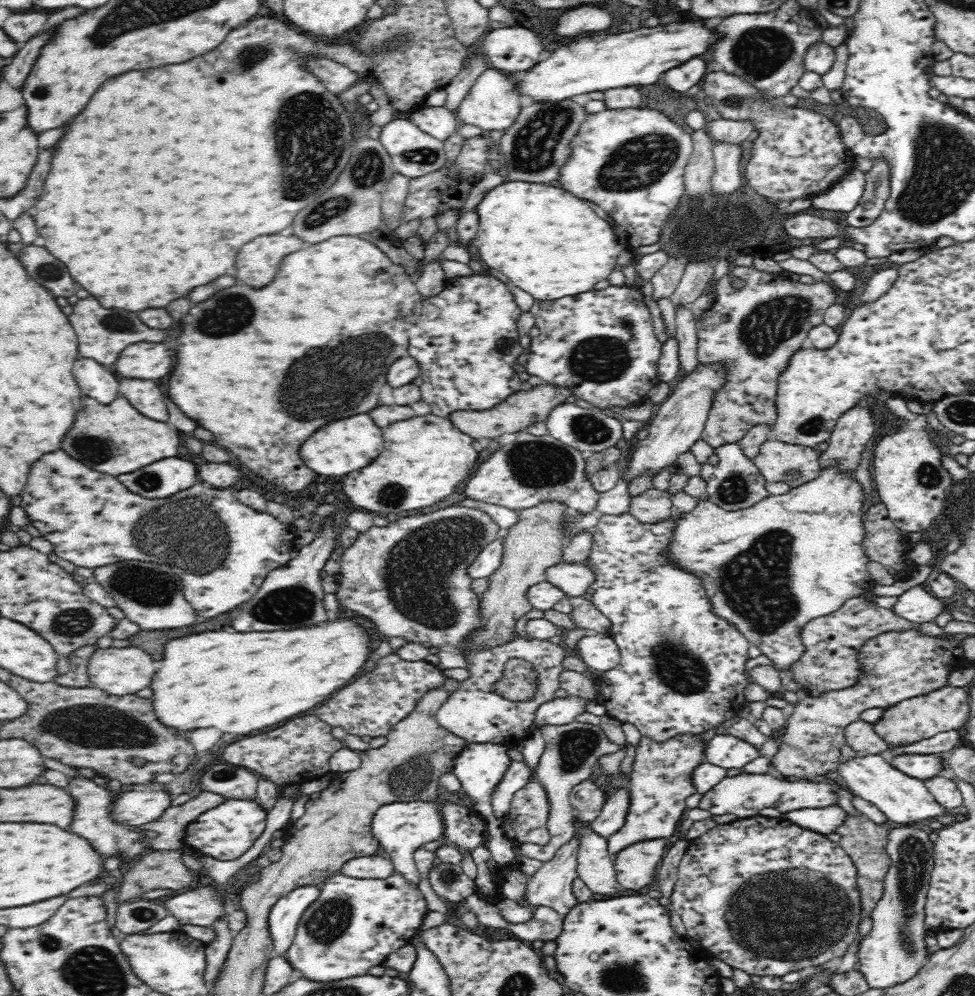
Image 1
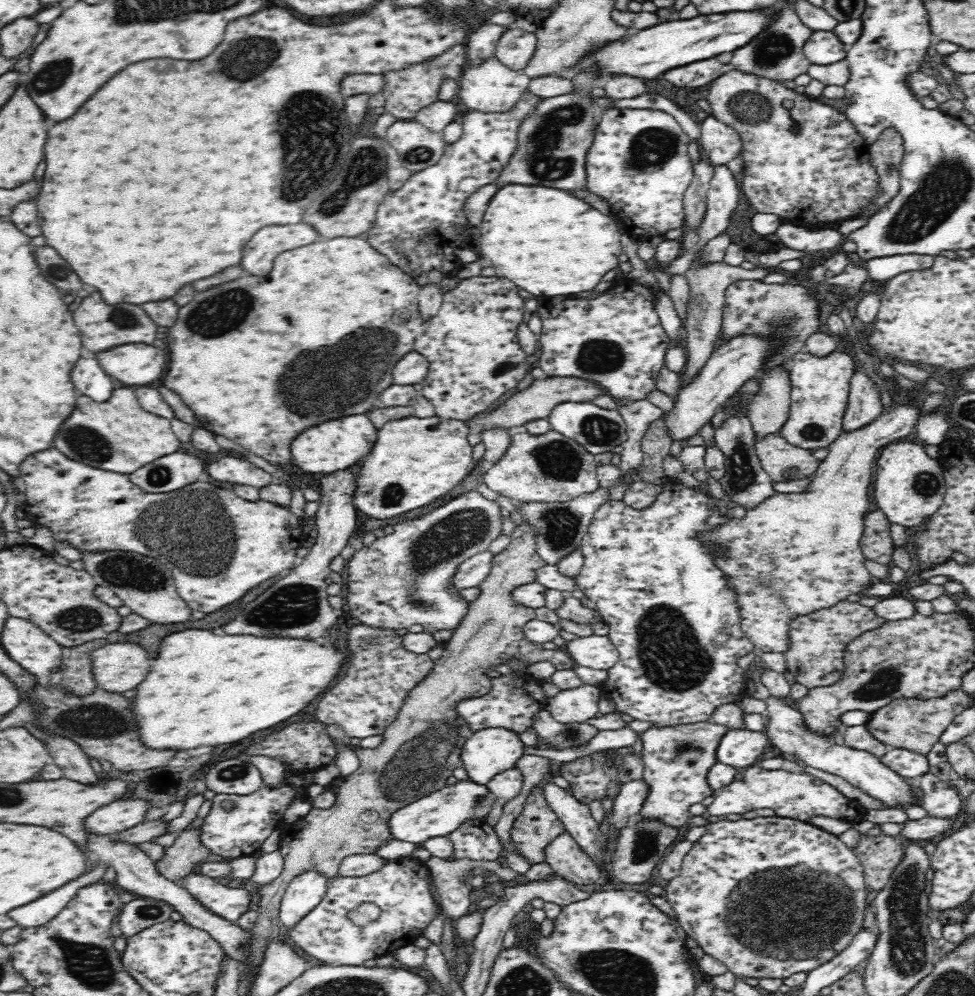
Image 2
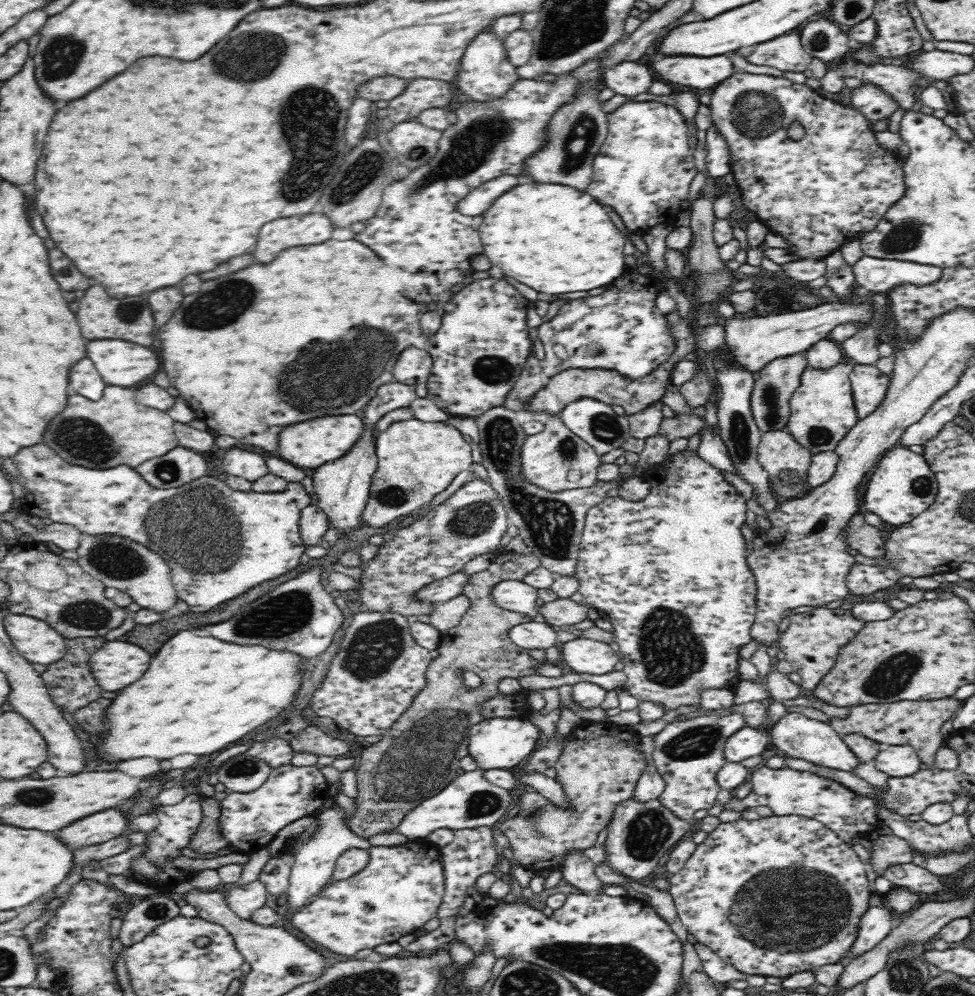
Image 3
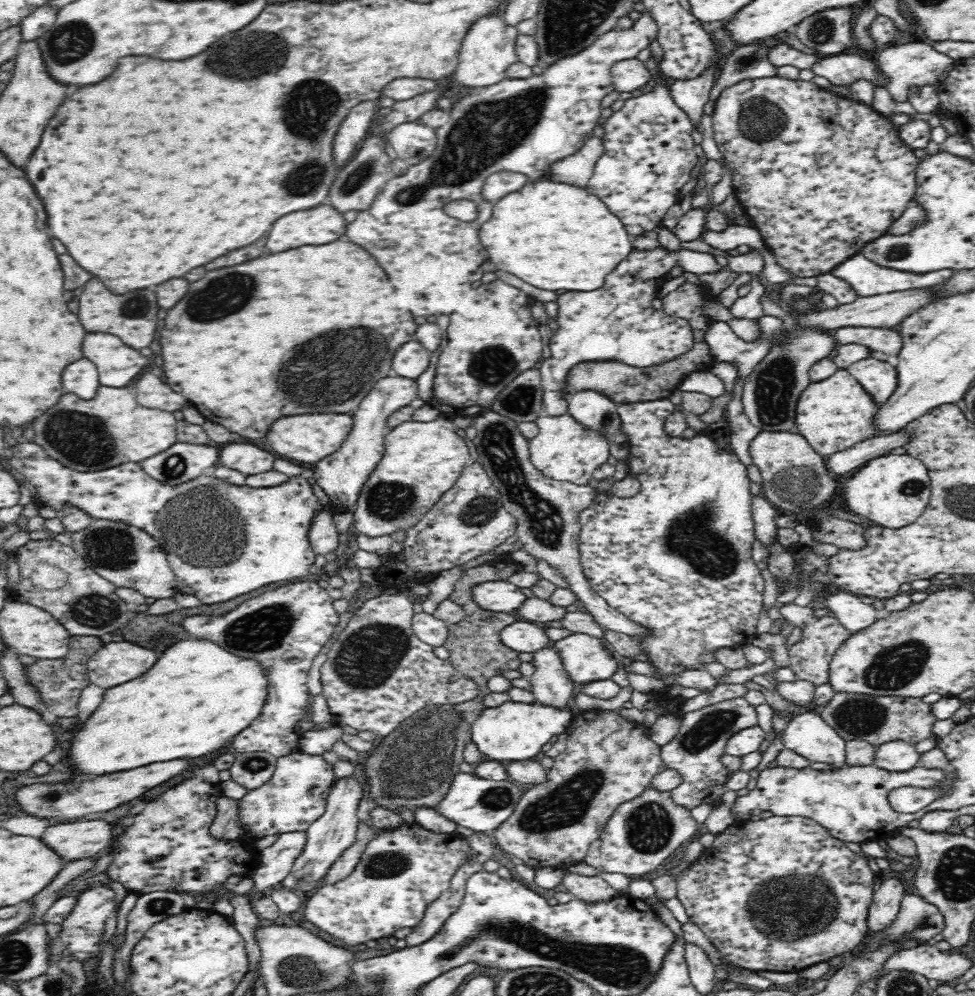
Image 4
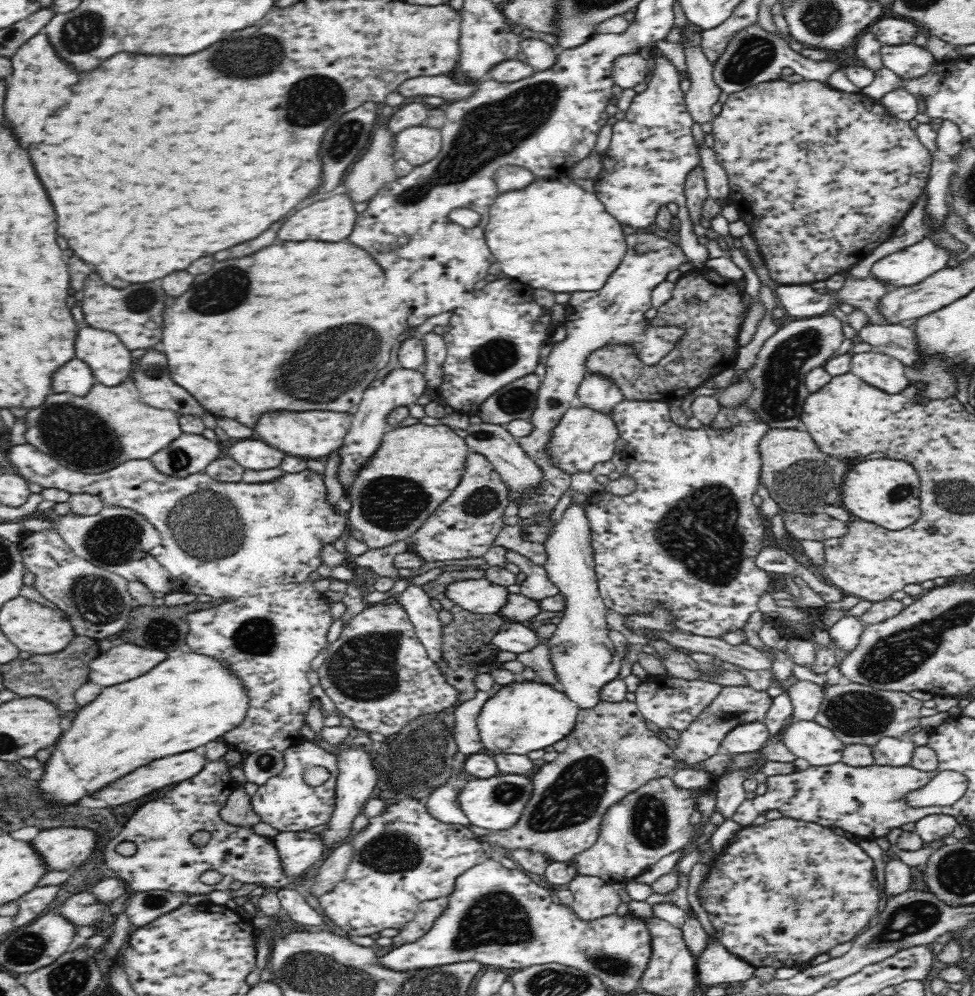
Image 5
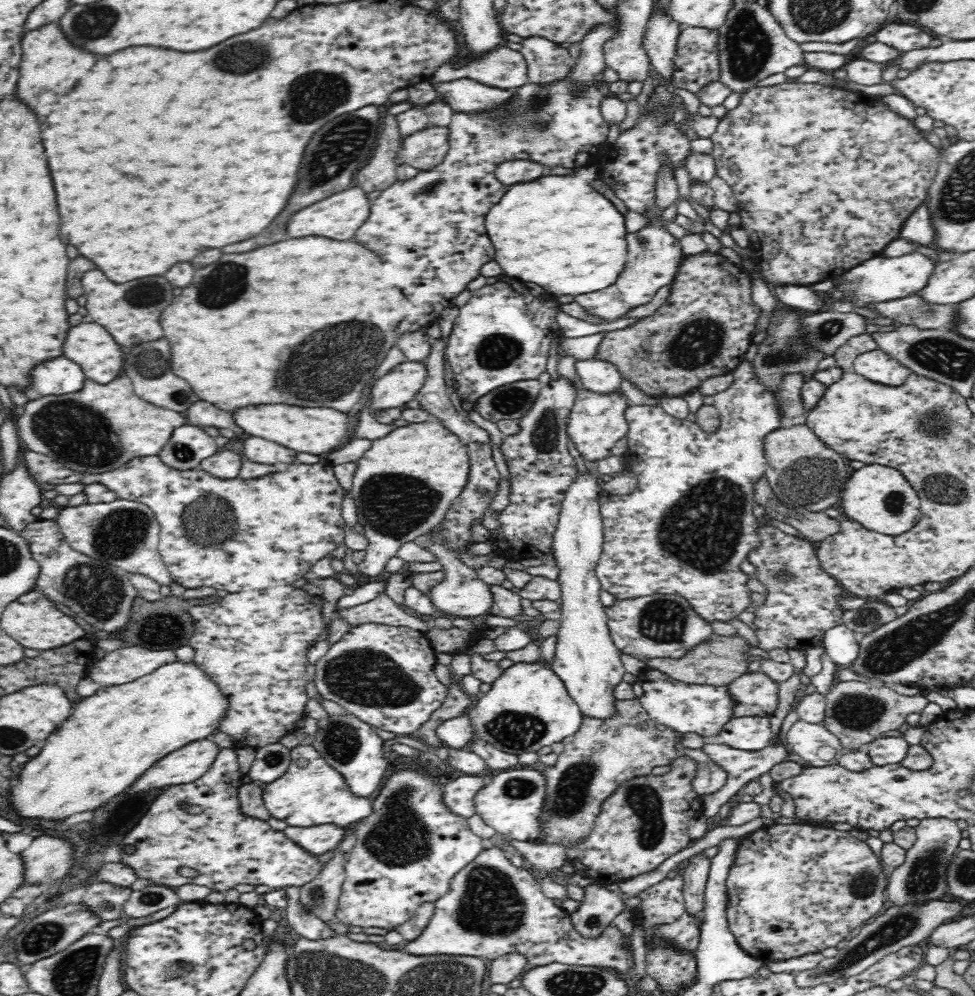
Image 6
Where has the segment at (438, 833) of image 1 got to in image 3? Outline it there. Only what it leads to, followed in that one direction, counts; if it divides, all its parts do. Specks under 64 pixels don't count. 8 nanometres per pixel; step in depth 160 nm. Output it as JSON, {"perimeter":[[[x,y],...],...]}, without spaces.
{"perimeter":[[[481,769],[464,772],[456,776],[453,782],[442,789],[436,796],[422,801],[413,811],[410,811],[397,826],[396,831],[406,838],[427,838],[430,832],[438,828],[448,828],[453,831],[473,829],[478,827],[494,827],[507,816],[512,806],[512,794],[509,790],[490,783],[483,776]]]}

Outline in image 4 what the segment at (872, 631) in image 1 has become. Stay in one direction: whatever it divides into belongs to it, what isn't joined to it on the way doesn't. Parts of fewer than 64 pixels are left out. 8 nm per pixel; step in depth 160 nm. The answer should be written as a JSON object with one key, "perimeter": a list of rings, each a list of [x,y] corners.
{"perimeter":[[[794,602],[784,603],[779,611],[794,626],[803,626],[802,639],[789,648],[789,667],[795,672],[798,680],[807,680],[816,686],[824,684],[829,680],[829,666],[832,658],[838,648],[842,646],[845,640],[848,640],[852,634],[846,627],[838,623],[836,617],[823,616],[819,620],[812,617],[812,609],[806,606],[800,606]]]}

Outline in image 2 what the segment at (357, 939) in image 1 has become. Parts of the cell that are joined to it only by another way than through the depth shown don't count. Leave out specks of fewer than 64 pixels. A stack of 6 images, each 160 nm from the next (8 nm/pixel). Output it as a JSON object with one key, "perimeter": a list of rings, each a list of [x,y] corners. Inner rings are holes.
{"perimeter":[[[412,856],[384,859],[384,864],[364,876],[336,877],[328,886],[322,900],[298,922],[289,929],[290,938],[293,938],[296,946],[300,946],[306,954],[320,960],[320,964],[330,966],[342,966],[351,964],[360,966],[364,960],[384,956],[391,951],[396,951],[402,946],[412,946],[414,940],[422,935],[423,930],[436,918],[440,912],[440,900],[435,898],[436,886],[431,871],[422,860]],[[364,902],[374,902],[381,912],[378,919],[369,921],[360,926],[356,924],[350,914]]]}

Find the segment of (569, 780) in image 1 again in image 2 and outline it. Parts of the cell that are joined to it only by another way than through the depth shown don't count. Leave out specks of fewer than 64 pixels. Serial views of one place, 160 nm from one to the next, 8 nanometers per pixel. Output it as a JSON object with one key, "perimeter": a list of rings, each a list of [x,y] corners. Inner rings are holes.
{"perimeter":[[[545,708],[537,713],[533,728],[542,743],[554,745],[558,750],[580,747],[583,743],[588,743],[599,732],[587,723],[558,723]],[[568,832],[558,836],[546,848],[545,862],[550,864],[556,875],[582,886],[594,884],[602,873],[593,858],[582,850]]]}

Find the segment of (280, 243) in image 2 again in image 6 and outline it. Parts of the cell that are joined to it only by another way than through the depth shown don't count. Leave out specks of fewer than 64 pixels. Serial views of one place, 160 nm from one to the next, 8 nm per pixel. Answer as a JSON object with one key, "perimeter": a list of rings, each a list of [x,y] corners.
{"perimeter":[[[350,188],[346,192],[338,192],[318,204],[312,204],[304,210],[300,210],[296,216],[292,216],[288,224],[288,236],[290,238],[302,238],[302,236],[330,236],[334,240],[350,240],[356,230],[369,220],[371,211],[371,199],[362,188]]]}

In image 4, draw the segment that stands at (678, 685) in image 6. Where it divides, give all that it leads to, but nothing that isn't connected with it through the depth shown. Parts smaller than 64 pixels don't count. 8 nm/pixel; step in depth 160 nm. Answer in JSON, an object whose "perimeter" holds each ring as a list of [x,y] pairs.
{"perimeter":[[[636,690],[632,693],[630,702],[640,711],[654,712],[658,717],[674,714],[681,719],[684,716],[681,709],[683,698],[679,695],[670,697],[663,691],[642,693]]]}

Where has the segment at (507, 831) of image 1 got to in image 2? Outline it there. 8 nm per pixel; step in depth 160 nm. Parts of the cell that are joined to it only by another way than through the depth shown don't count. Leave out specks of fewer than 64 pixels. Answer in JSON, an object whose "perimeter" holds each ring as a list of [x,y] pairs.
{"perimeter":[[[539,785],[531,790],[522,814],[514,821],[512,841],[530,864],[546,860],[546,848],[567,830],[550,808]]]}

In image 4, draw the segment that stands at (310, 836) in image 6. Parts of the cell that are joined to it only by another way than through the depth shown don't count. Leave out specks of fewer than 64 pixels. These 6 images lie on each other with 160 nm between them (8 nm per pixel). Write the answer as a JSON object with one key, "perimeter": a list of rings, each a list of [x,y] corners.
{"perimeter":[[[305,831],[282,833],[280,838],[269,848],[261,851],[260,866],[254,871],[253,894],[265,893],[266,888],[279,884],[292,870],[295,858],[302,855],[306,848],[307,835]]]}

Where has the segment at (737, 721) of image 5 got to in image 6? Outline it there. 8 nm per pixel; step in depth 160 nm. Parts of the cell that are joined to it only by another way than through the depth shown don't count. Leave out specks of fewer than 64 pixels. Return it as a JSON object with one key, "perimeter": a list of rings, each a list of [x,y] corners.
{"perimeter":[[[752,670],[733,680],[727,687],[738,701],[734,717],[771,717],[778,708],[778,682],[765,672]]]}

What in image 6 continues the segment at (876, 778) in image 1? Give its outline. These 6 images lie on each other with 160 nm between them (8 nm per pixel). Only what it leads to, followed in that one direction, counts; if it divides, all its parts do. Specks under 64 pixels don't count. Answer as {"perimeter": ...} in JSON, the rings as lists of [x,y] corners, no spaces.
{"perimeter":[[[798,720],[788,730],[787,738],[792,750],[810,763],[809,767],[839,765],[840,757],[849,751],[822,724]]]}

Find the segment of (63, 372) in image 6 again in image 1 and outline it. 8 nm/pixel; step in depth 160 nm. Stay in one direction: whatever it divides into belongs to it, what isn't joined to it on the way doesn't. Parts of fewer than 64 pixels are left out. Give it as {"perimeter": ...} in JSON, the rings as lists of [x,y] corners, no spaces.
{"perimeter":[[[80,358],[74,364],[74,378],[82,394],[96,398],[100,404],[110,404],[120,396],[120,382],[96,360]]]}

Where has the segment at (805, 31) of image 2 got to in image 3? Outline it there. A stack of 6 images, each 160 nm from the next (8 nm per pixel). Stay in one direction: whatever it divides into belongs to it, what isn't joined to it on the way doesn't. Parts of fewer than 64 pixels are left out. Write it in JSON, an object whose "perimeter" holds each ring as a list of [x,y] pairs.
{"perimeter":[[[796,30],[783,34],[774,40],[757,44],[754,52],[746,56],[750,64],[772,66],[778,70],[804,72],[812,56],[802,48],[800,33]]]}

